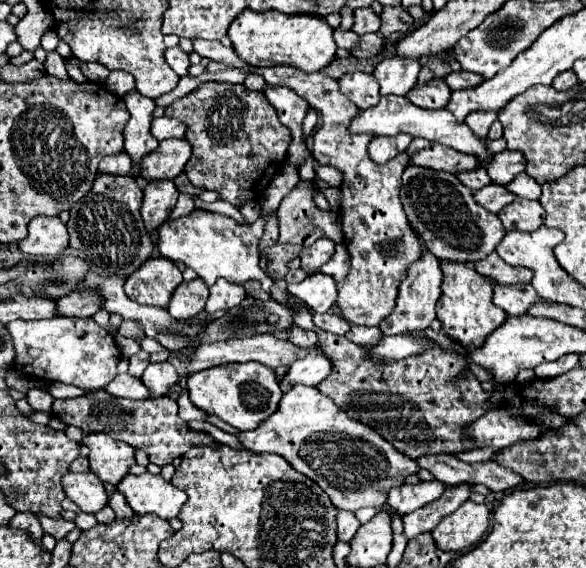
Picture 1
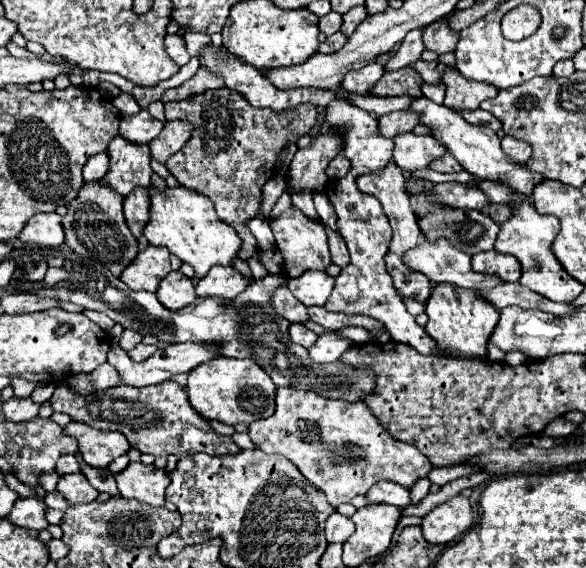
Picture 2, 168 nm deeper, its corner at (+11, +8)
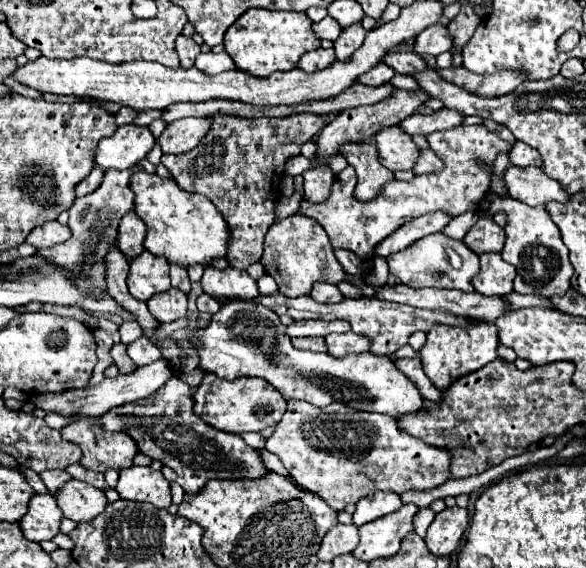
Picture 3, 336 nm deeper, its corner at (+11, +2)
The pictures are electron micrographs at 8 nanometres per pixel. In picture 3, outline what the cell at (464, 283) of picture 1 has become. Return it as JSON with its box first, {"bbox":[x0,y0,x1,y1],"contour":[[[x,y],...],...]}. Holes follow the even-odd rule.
{"bbox":[420,322,498,390],"contour":[[[476,322],[470,328],[452,328],[452,326],[434,326],[428,332],[428,340],[420,350],[420,360],[426,376],[438,390],[448,390],[456,378],[462,378],[470,372],[480,370],[488,362],[496,360],[498,348],[498,328],[488,322]]]}

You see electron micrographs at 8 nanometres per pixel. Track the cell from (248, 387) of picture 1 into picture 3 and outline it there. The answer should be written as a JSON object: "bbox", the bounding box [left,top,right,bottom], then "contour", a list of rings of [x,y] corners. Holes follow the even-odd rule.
{"bbox":[194,374,286,434],"contour":[[[206,374],[202,384],[194,394],[194,412],[198,418],[204,418],[216,430],[242,434],[242,432],[260,432],[268,426],[280,422],[286,410],[286,400],[280,392],[276,392],[268,382],[262,378],[236,378],[236,380],[222,380],[216,374]]]}

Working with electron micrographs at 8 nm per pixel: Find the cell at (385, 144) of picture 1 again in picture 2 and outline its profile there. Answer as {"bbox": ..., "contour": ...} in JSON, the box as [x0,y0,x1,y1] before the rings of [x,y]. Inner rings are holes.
{"bbox":[378,112,418,138],"contour":[[[390,112],[378,118],[378,130],[386,138],[396,138],[398,134],[410,132],[418,124],[418,116],[414,112]]]}

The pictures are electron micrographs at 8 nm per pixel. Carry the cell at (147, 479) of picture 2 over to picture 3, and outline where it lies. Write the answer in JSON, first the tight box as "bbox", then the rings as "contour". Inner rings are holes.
{"bbox":[116,466,172,508],"contour":[[[130,466],[120,470],[116,492],[124,500],[150,502],[158,508],[168,508],[172,504],[170,482],[162,472],[152,470],[150,466]]]}

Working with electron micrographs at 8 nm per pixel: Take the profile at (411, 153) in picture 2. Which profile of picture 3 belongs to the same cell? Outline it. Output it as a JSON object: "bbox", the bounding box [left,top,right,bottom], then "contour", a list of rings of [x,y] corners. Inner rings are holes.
{"bbox":[374,126,418,170],"contour":[[[390,126],[380,130],[380,134],[374,136],[378,160],[388,170],[412,170],[418,160],[418,148],[412,142],[410,134],[404,134],[398,126]]]}

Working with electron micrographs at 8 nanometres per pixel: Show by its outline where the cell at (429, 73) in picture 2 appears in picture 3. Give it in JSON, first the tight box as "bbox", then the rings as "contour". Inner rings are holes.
{"bbox":[382,52,426,74],"contour":[[[392,52],[386,54],[382,62],[394,68],[398,74],[412,74],[416,70],[426,70],[424,60],[416,52]]]}

